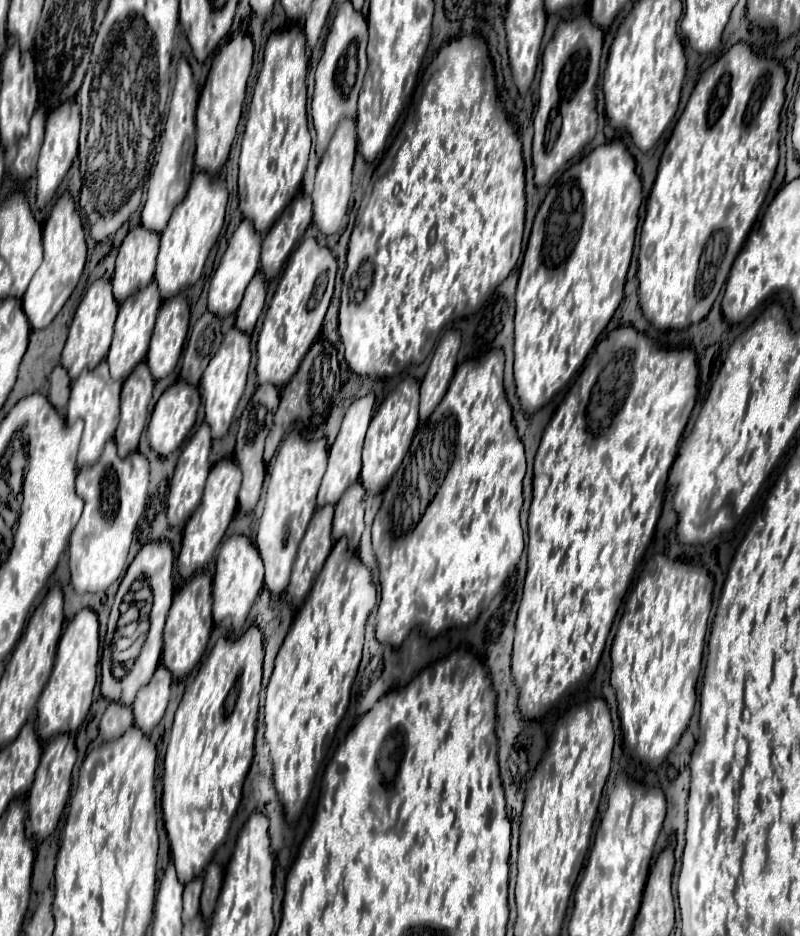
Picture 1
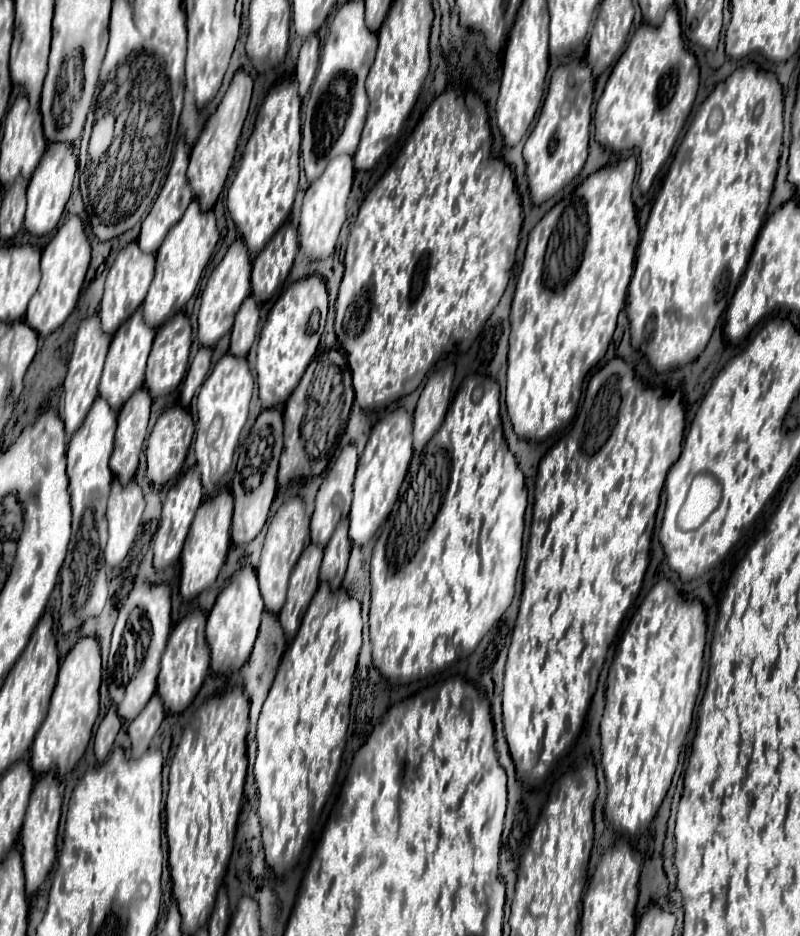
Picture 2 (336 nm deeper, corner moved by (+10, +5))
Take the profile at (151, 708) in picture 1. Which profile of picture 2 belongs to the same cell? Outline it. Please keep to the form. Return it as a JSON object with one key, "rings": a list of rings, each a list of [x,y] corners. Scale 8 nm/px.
{"rings":[[[153,695],[149,699],[149,703],[145,705],[145,709],[127,727],[127,733],[129,733],[131,743],[133,743],[133,757],[143,755],[147,751],[163,717],[165,717],[165,707],[161,703],[161,697]]]}

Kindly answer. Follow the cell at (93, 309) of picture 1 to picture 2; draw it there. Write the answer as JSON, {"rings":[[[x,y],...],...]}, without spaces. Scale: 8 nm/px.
{"rings":[[[97,313],[79,323],[75,339],[73,339],[73,353],[67,363],[67,377],[63,383],[63,403],[65,403],[63,421],[65,421],[67,435],[73,435],[73,431],[77,431],[77,427],[81,427],[91,403],[97,397],[97,385],[99,385],[99,377],[103,371],[103,361],[105,361],[109,343],[111,343],[111,335],[107,335],[101,329]]]}

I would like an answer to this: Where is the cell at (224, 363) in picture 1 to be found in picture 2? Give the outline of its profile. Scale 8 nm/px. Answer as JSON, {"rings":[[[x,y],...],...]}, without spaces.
{"rings":[[[225,353],[217,361],[217,365],[213,367],[211,375],[205,379],[197,395],[199,425],[197,425],[197,435],[195,435],[195,455],[197,455],[197,469],[201,473],[201,483],[205,487],[207,497],[215,493],[217,481],[231,467],[239,433],[247,421],[251,395],[253,395],[253,377],[249,373],[247,359],[235,357],[231,353]]]}

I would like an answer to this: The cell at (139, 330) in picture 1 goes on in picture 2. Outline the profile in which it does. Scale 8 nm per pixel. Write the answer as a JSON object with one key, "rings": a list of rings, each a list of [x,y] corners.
{"rings":[[[141,307],[115,331],[109,353],[107,353],[107,359],[105,359],[105,369],[103,369],[103,375],[101,375],[101,383],[99,383],[99,397],[103,397],[113,407],[113,411],[119,411],[121,405],[129,399],[129,395],[133,391],[137,391],[137,387],[143,385],[145,363],[147,363],[147,355],[151,351],[153,337],[155,337],[155,331],[145,325]]]}

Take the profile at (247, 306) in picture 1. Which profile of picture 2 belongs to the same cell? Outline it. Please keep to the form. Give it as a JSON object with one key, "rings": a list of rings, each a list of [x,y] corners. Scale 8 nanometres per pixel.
{"rings":[[[249,295],[243,301],[243,305],[237,313],[237,319],[233,323],[229,353],[233,353],[237,357],[245,357],[257,337],[257,327],[259,327],[259,305],[257,305],[255,297]]]}

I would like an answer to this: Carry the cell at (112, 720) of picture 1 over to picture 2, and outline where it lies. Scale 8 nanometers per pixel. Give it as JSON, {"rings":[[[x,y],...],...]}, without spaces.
{"rings":[[[111,707],[111,709],[107,711],[107,715],[103,717],[97,733],[95,733],[93,751],[95,751],[97,761],[105,761],[105,759],[107,759],[107,755],[109,755],[109,751],[111,751],[111,745],[113,745],[117,733],[119,733],[121,725],[123,725],[123,719],[117,715],[117,709]]]}

